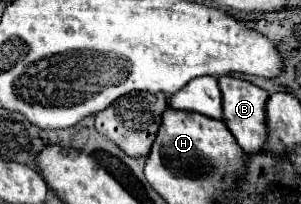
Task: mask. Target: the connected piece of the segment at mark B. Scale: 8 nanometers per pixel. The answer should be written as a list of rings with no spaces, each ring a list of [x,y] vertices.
[[[220,77],[218,83],[220,83],[220,89],[222,89],[222,97],[224,97],[224,123],[228,125],[236,143],[242,149],[246,149],[246,153],[262,151],[262,147],[268,139],[268,129],[266,129],[268,91],[256,87],[250,81],[236,79],[236,77]]]

